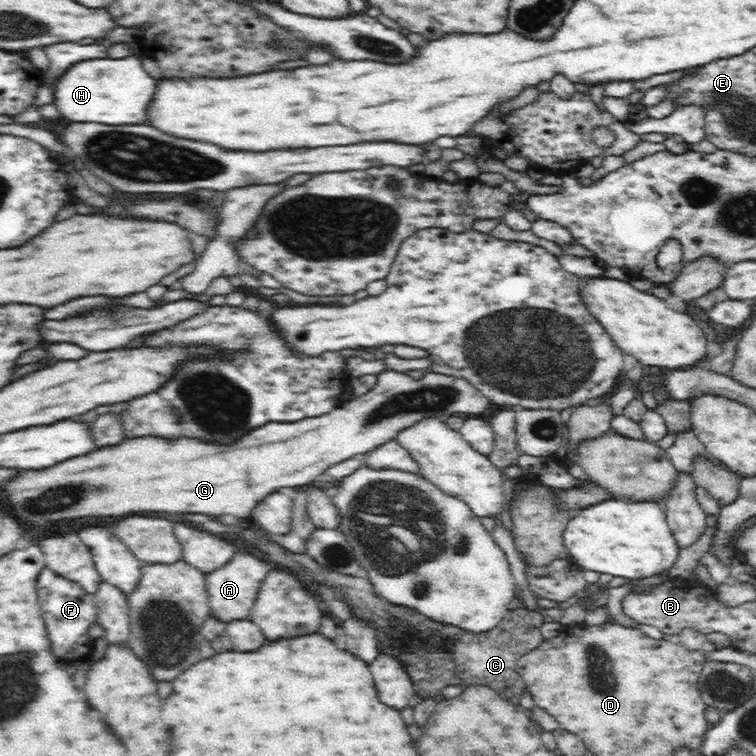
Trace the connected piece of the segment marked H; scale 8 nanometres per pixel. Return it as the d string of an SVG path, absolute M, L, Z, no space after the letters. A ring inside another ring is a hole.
M131 54L125 58L120 59L112 59L112 58L90 58L90 60L80 60L80 62L76 62L76 64L72 64L68 70L64 70L62 72L62 78L58 80L58 82L54 82L51 80L52 84L56 84L56 90L54 90L54 94L52 94L53 101L52 104L58 108L58 112L62 114L64 118L68 118L68 120L72 120L72 122L98 122L102 125L112 125L112 124L144 124L146 122L146 106L148 106L148 102L152 100L152 94L154 94L154 90L156 90L156 80L149 76L146 73L146 70L142 67L142 62L140 61L140 54Z

